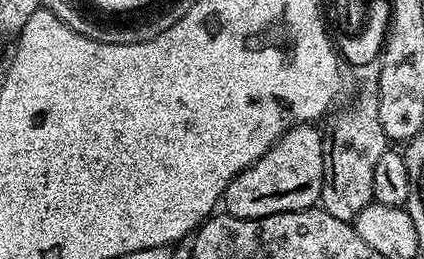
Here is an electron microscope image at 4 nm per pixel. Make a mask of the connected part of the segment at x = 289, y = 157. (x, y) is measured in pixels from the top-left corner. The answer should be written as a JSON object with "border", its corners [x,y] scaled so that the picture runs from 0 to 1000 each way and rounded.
{"border":[[[741,475],[700,479],[597,641],[587,641],[559,687],[540,703],[526,737],[521,788],[533,830],[604,849],[634,826],[698,819],[745,799],[755,784],[767,653],[767,525],[750,510]]]}

